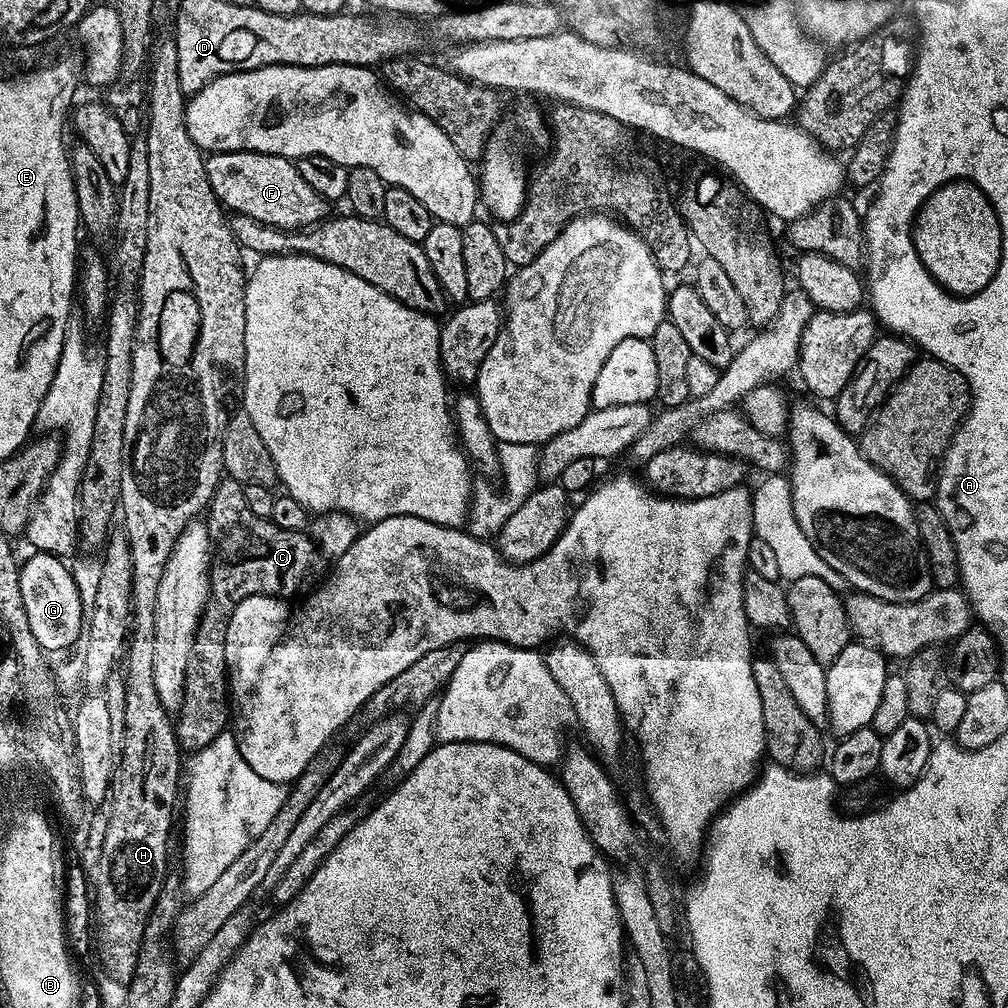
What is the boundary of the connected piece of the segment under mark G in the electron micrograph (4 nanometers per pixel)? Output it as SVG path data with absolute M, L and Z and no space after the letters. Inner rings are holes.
M32 554L19 569L22 599L29 614L30 630L48 654L64 652L67 648L75 649L86 632L86 610L84 614L80 588L71 570L64 564L67 563L59 556Z

